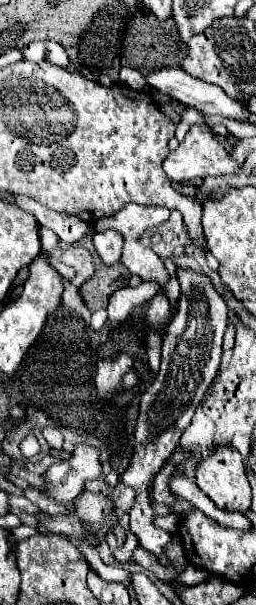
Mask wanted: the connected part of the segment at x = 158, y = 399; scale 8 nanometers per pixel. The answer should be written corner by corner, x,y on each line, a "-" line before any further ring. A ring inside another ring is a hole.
177,269
177,279
181,283
179,311
163,335
161,369
157,377
153,379
153,383
141,395
139,419
135,427
133,459
121,477
125,485
137,489
135,505
129,511
129,517
131,517
129,529
139,539
139,545
151,551
159,559
159,563
165,567
171,565
171,561
165,555
169,533
153,525
155,515
149,505
151,479
179,445
179,439
183,431
189,427
195,409
203,403
205,393
209,391
211,383
219,375
221,343
223,343
225,327
227,327
227,303
213,289
213,283
207,275
199,275
191,269

